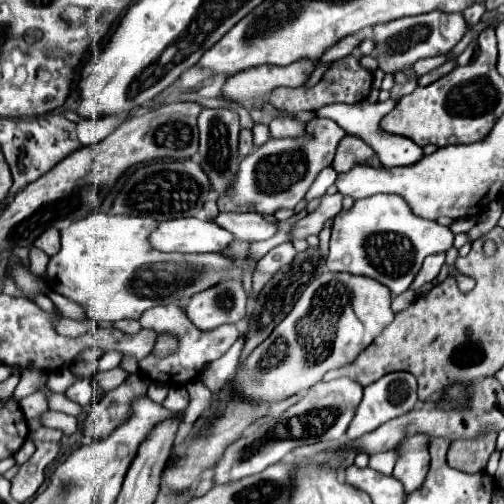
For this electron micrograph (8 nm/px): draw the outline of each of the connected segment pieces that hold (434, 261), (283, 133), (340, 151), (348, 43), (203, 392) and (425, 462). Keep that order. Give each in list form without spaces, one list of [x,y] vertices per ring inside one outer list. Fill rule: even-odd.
[[[433,254],[433,256],[429,256],[423,262],[423,266],[421,266],[421,270],[419,270],[419,274],[417,274],[417,278],[415,278],[415,282],[413,282],[411,288],[419,290],[423,284],[431,282],[439,274],[439,270],[441,270],[443,264],[445,264],[445,254]]]
[[[275,118],[269,124],[271,136],[273,138],[297,138],[297,136],[305,136],[305,122],[297,122],[291,118]]]
[[[347,134],[341,142],[339,142],[339,148],[337,148],[337,154],[335,154],[335,160],[333,160],[333,168],[337,172],[347,172],[351,170],[357,162],[363,162],[367,160],[369,156],[373,156],[373,150],[369,144],[365,144],[359,136],[355,134]]]
[[[347,36],[347,38],[341,40],[337,46],[329,48],[329,50],[323,54],[323,58],[321,58],[319,64],[331,62],[331,60],[335,62],[335,60],[339,60],[339,58],[345,58],[345,56],[349,56],[359,44],[361,44],[361,38],[357,38],[357,36]]]
[[[193,380],[187,384],[187,392],[191,396],[189,400],[189,406],[185,408],[185,416],[183,416],[183,422],[187,424],[193,424],[201,412],[209,406],[209,400],[211,400],[211,392],[199,382],[199,380]]]
[[[417,434],[405,440],[405,444],[401,444],[399,448],[401,456],[395,464],[393,478],[397,478],[403,484],[405,494],[421,488],[427,476],[427,470],[429,470],[429,448],[425,448],[427,440],[429,440],[427,436]]]

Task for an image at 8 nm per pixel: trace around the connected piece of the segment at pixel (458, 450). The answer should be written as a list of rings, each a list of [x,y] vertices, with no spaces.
[[[487,434],[481,440],[455,440],[449,446],[447,462],[453,468],[459,468],[463,472],[483,472],[487,466],[487,460],[491,452],[495,450],[495,438],[497,434]]]

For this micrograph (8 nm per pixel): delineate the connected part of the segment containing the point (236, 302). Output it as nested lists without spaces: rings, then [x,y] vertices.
[[[227,280],[201,294],[195,294],[187,304],[187,318],[199,330],[211,330],[221,324],[237,324],[245,316],[245,290],[241,282]]]

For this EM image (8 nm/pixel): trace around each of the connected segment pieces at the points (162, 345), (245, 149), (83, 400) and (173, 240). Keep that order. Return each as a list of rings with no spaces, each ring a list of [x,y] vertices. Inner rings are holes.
[[[159,334],[153,352],[155,352],[157,356],[165,356],[167,352],[173,352],[175,346],[177,346],[177,340],[175,340],[175,338],[169,338],[167,334]]]
[[[241,130],[239,134],[239,156],[247,156],[253,150],[253,134],[251,130]]]
[[[83,378],[83,380],[75,382],[73,386],[69,386],[69,388],[65,390],[65,396],[67,396],[71,402],[77,402],[77,404],[81,404],[81,406],[89,406],[91,400],[93,400],[93,392],[95,392],[93,382],[91,382],[89,378]]]
[[[197,218],[161,222],[151,234],[151,246],[161,252],[223,252],[233,240],[225,228]]]

